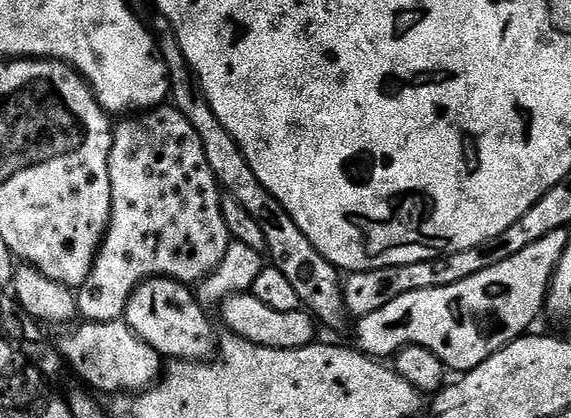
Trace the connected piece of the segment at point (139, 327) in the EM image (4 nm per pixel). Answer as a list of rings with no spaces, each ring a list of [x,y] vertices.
[[[153,276],[134,290],[122,320],[138,339],[144,340],[162,358],[172,362],[204,362],[212,352],[212,326],[204,311],[205,305],[191,287],[178,280]]]

